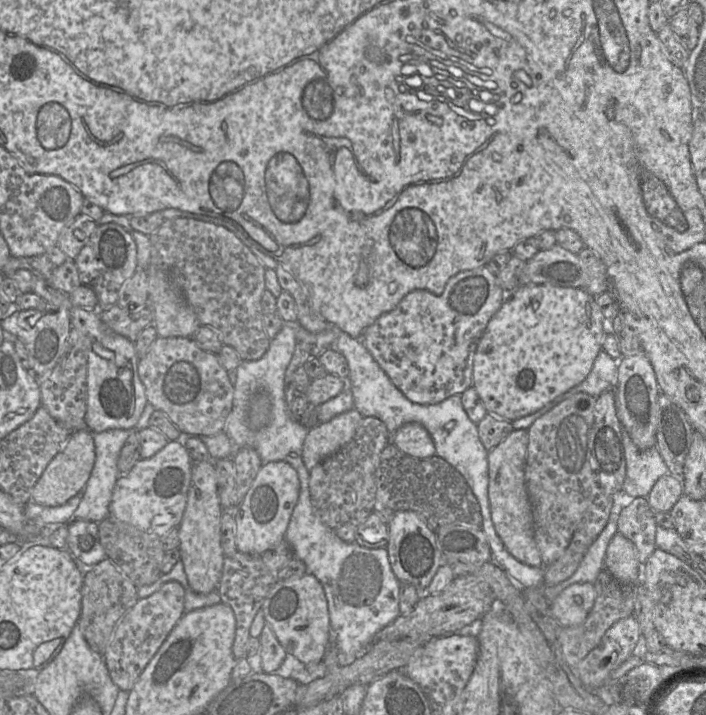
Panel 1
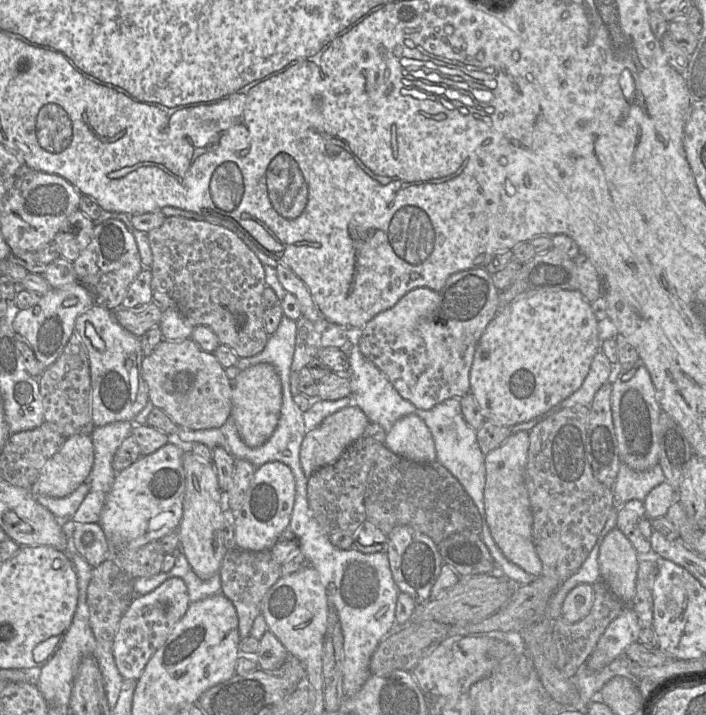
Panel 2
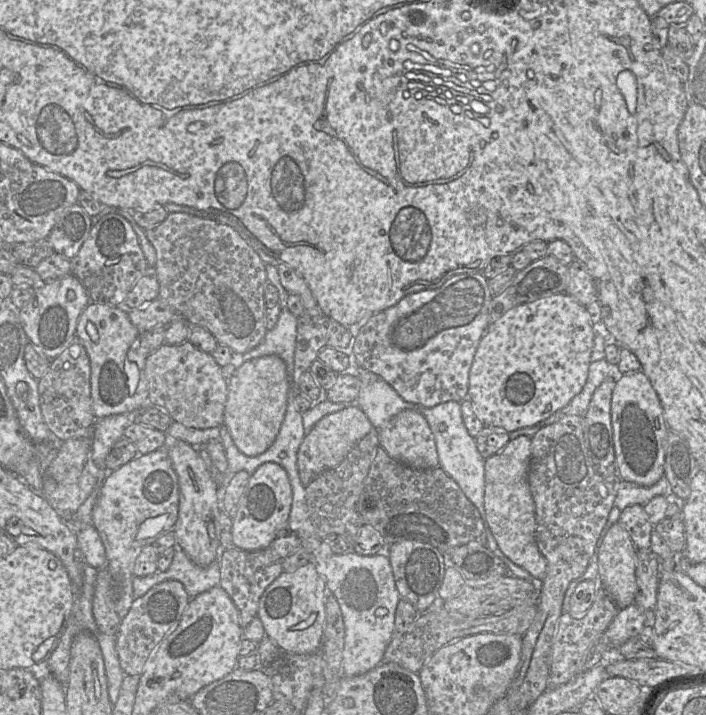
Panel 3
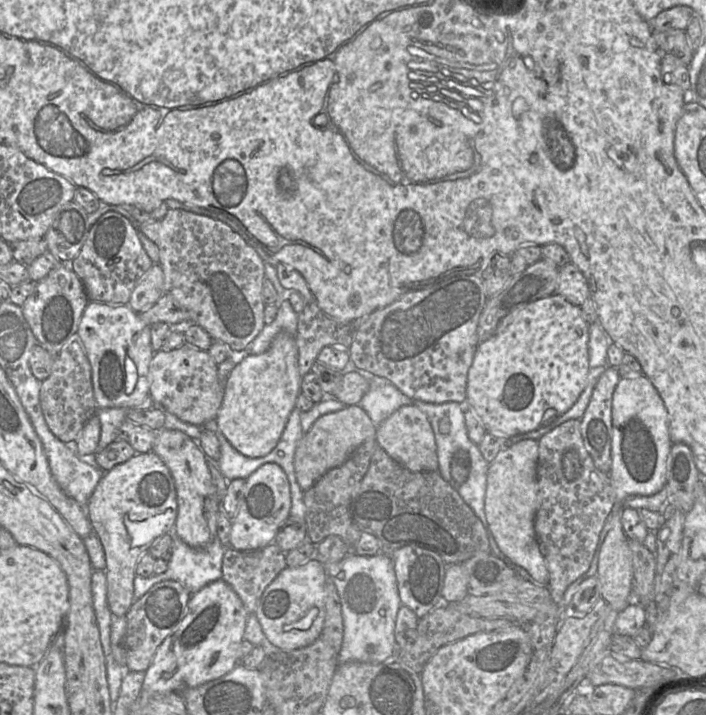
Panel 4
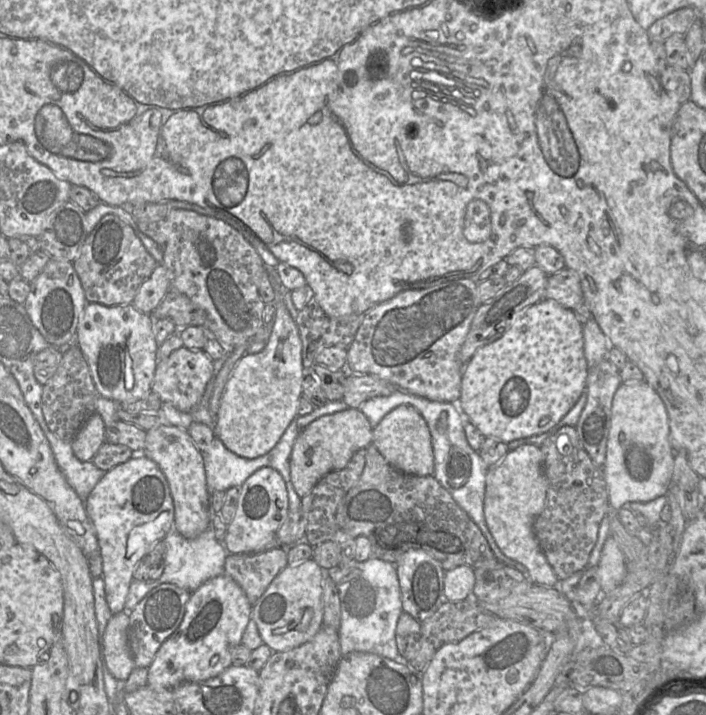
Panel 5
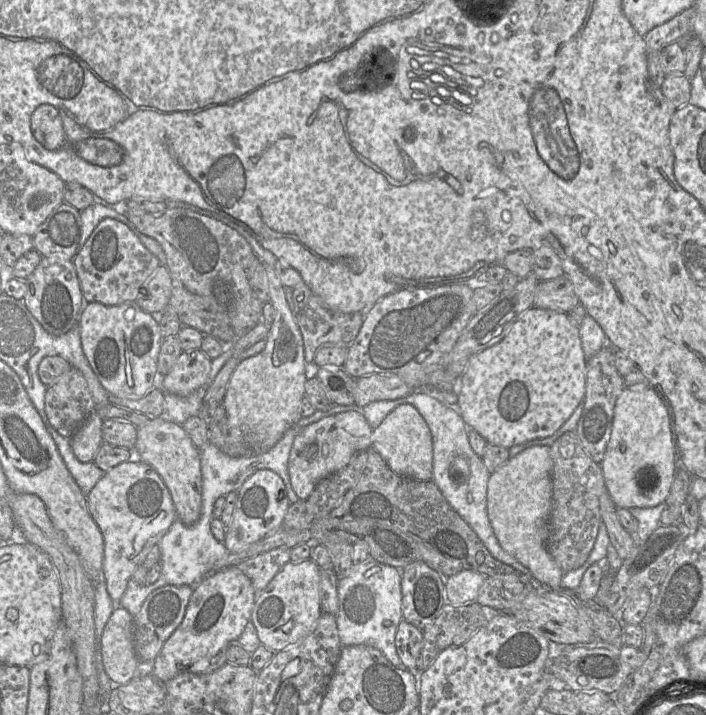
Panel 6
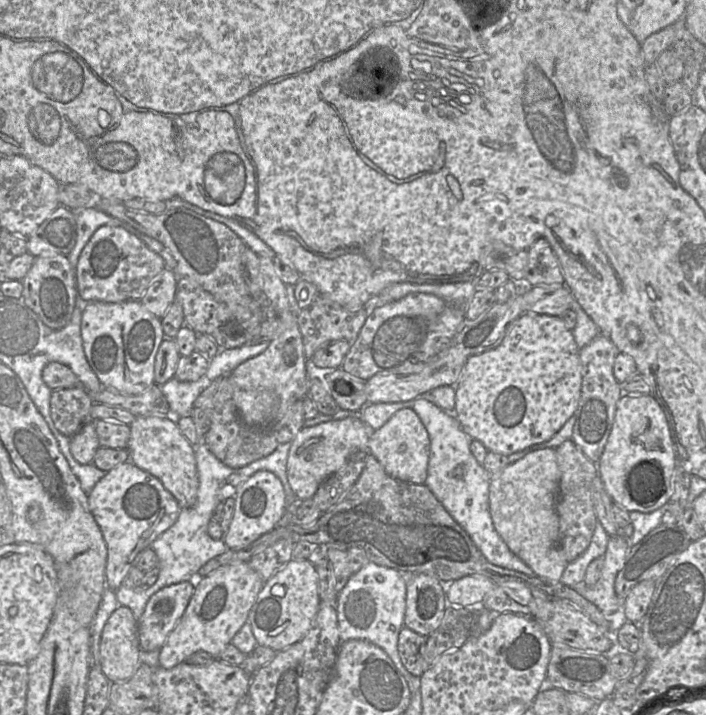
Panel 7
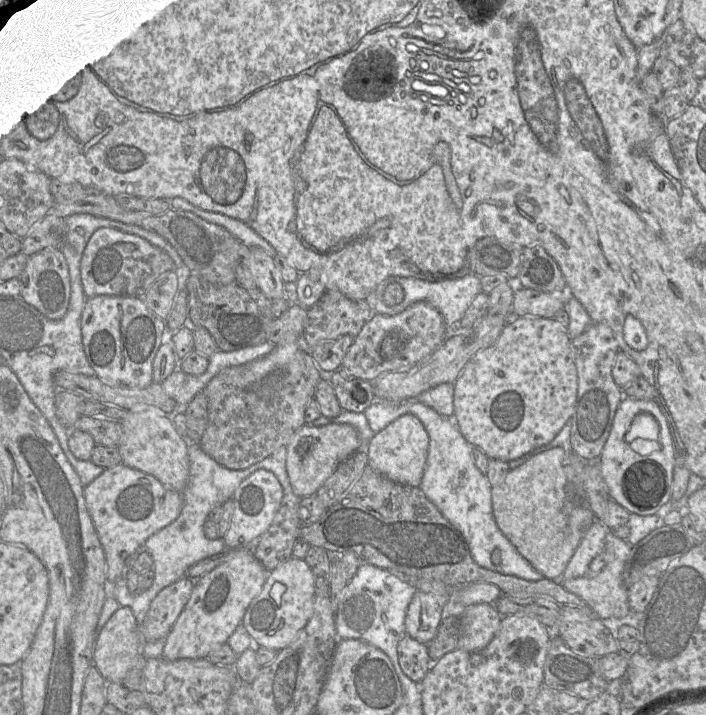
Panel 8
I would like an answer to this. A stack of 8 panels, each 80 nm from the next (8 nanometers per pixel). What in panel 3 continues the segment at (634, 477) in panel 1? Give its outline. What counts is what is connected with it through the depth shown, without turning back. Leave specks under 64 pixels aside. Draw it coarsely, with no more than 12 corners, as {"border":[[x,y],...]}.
{"border":[[664,475],[650,486],[617,480],[614,506],[645,505],[667,496]]}

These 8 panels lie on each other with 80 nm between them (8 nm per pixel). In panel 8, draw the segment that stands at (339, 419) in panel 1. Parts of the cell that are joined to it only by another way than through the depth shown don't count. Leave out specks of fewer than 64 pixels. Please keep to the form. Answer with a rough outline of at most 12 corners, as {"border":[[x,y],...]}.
{"border":[[344,423],[304,424],[286,445],[300,498],[362,447]]}

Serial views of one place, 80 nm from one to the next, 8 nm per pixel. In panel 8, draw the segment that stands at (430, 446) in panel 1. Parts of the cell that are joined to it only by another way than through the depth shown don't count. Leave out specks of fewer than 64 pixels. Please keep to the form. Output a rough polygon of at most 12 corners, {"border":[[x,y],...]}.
{"border":[[398,417],[367,445],[368,465],[419,487],[429,436]]}

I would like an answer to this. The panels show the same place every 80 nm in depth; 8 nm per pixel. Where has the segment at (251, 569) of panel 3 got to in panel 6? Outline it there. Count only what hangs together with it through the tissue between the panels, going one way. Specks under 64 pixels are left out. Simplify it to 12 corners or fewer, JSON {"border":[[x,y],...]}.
{"border":[[278,547],[236,567],[257,593],[290,561]]}

